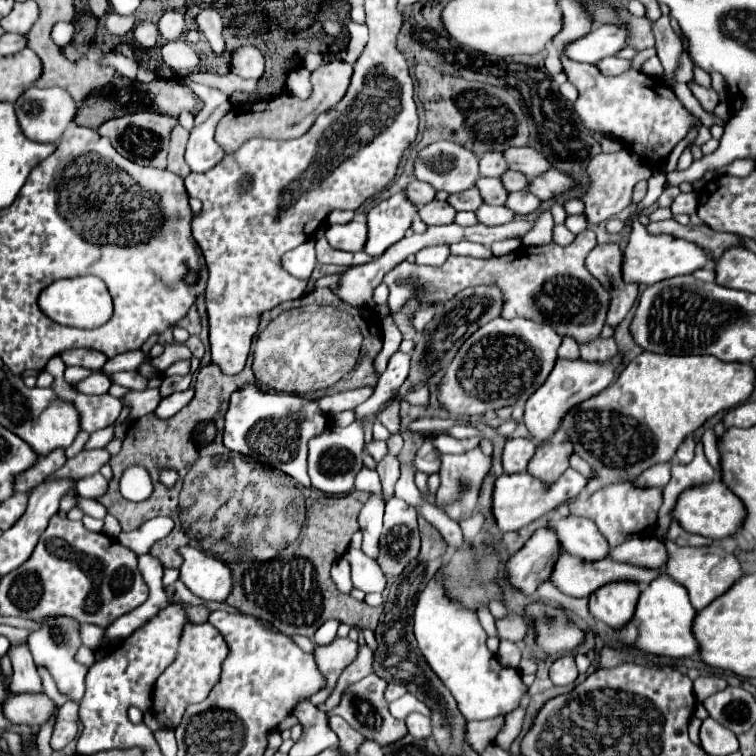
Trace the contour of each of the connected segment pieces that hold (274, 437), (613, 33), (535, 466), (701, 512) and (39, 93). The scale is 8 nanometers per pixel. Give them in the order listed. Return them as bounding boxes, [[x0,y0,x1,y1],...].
[[224,387,328,487],[562,25,626,63],[526,431,570,487],[670,479,744,541],[14,87,78,143]]

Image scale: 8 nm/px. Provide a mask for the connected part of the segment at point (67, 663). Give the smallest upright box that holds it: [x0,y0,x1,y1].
[28,617,86,703]

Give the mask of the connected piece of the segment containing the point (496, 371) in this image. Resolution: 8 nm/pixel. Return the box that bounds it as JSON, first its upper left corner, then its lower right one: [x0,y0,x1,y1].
[436,317,562,415]

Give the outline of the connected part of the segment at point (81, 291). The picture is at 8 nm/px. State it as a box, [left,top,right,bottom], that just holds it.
[40,275,112,329]

